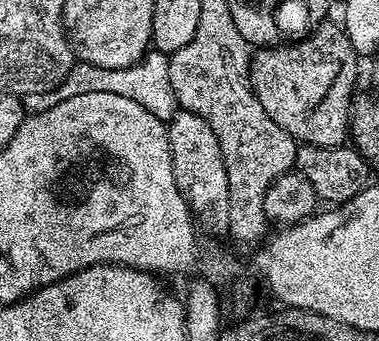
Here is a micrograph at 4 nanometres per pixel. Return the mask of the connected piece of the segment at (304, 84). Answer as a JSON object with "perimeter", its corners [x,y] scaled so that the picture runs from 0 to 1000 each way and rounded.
{"perimeter":[[[855,67],[794,120],[675,141],[657,194],[662,261],[699,314],[699,337],[784,419],[850,437],[900,425],[921,402],[945,176],[902,70]]]}

